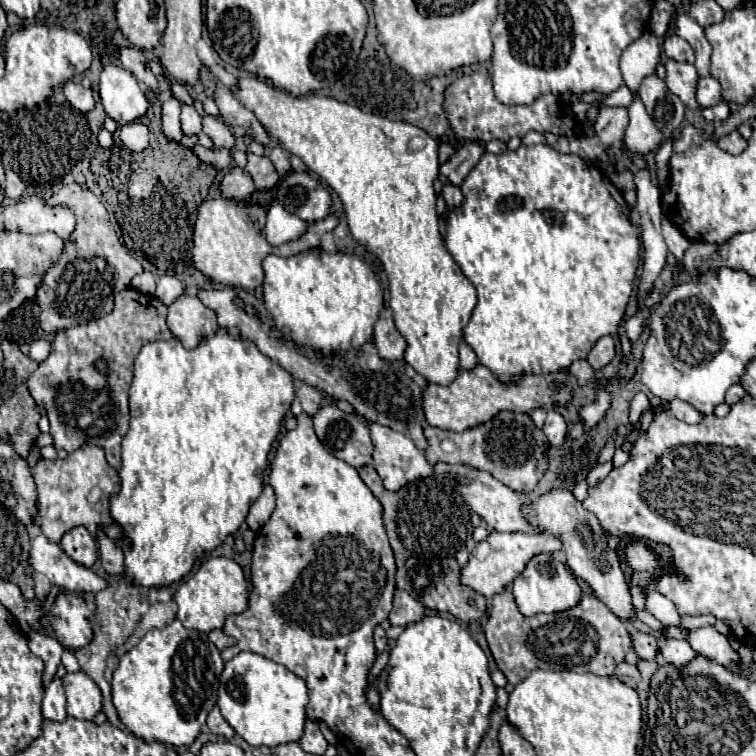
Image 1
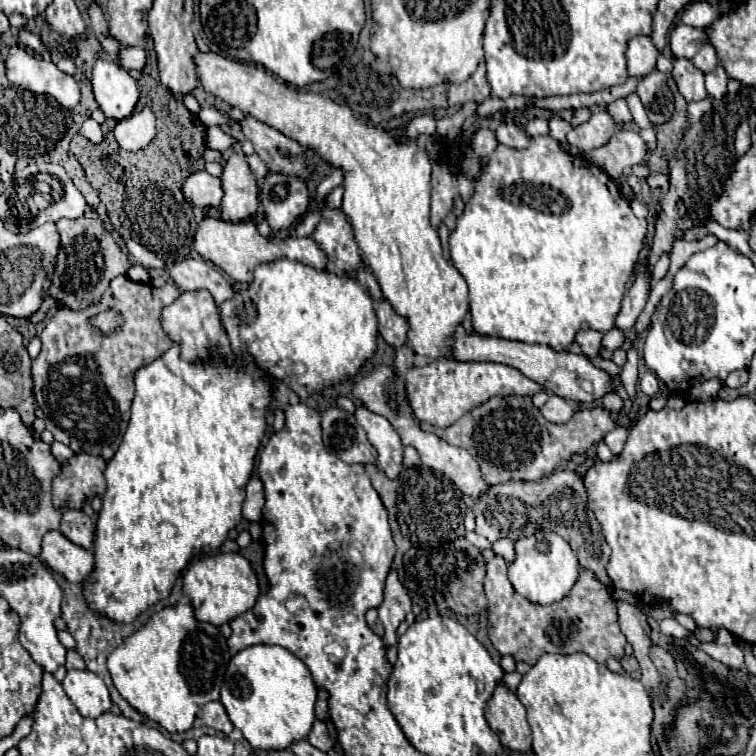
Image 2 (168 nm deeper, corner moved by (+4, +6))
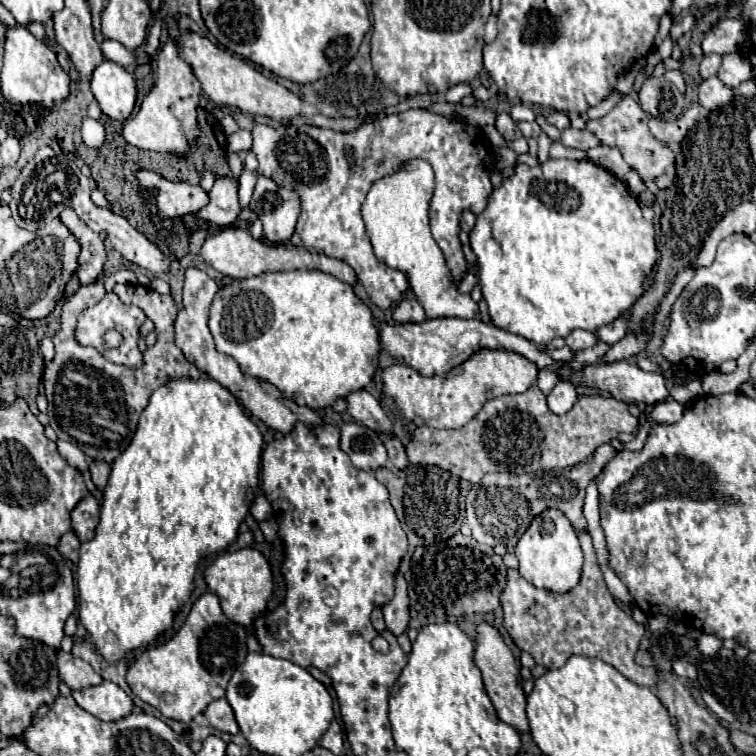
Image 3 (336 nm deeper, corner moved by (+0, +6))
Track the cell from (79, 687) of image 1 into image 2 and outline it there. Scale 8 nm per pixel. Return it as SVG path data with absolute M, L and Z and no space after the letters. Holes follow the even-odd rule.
M88 669L68 671L62 687L82 717L98 717L106 713L112 705L104 681Z

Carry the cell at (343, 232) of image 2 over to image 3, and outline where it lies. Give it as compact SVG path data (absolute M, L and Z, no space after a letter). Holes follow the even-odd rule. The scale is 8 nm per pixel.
M408 109L398 115L362 123L358 129L348 133L332 129L324 131L314 125L288 125L284 129L274 129L270 125L256 123L252 137L252 151L260 163L260 173L276 181L280 187L296 191L300 197L302 213L298 217L296 233L300 235L304 249L346 261L356 271L370 301L380 309L394 307L406 295L410 285L404 271L384 265L384 261L374 255L360 207L376 179L396 173L396 169L404 167L412 159L428 161L436 175L428 209L430 227L434 229L434 239L444 253L454 285L460 285L460 279L468 271L458 239L460 215L464 211L480 215L492 195L490 167L494 151L486 143L480 127L468 125L462 119L432 113L428 109Z

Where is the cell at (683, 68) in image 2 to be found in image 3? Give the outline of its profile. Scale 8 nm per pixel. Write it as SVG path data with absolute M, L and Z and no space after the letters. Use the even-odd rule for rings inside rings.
M710 77L710 79L702 81L698 95L700 95L700 105L708 111L714 111L722 105L728 105L728 101L732 101L734 89L724 85L718 77Z

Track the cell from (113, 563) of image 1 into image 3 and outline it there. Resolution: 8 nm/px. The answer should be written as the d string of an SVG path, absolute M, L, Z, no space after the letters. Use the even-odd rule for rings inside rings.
M58 439L57 442L58 451L64 459L68 459L70 465L78 467L81 473L84 473L88 469L87 457L80 451L79 447L72 445L72 443L64 443L64 440Z

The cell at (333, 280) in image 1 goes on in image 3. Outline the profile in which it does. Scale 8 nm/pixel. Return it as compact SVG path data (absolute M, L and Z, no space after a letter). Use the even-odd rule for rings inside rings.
M282 271L262 273L242 281L234 279L218 289L210 305L208 325L214 335L216 349L234 357L244 375L272 383L286 399L314 411L330 407L336 399L346 397L352 391L364 389L378 367L376 357L380 351L380 339L372 321L372 311L354 295L350 285L322 271Z

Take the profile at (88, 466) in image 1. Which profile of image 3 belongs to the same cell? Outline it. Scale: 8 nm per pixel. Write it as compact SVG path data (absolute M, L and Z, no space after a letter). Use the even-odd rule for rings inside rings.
M90 461L90 471L92 471L94 485L102 491L108 483L108 477L110 477L110 465L104 461Z

